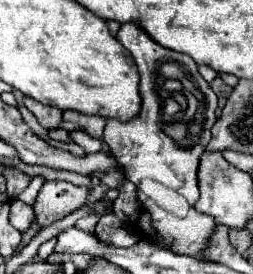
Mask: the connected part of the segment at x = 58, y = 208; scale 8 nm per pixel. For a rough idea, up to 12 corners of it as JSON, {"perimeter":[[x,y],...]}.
{"perimeter":[[47,181],[33,205],[47,227],[83,207],[87,187]]}

